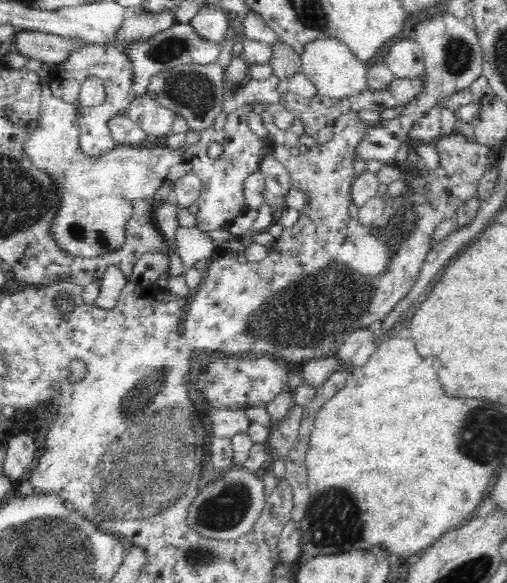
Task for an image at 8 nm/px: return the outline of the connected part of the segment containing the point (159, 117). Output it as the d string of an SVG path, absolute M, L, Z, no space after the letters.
M134 97L127 107L127 116L146 134L156 137L171 134L175 113L158 104L152 97Z

